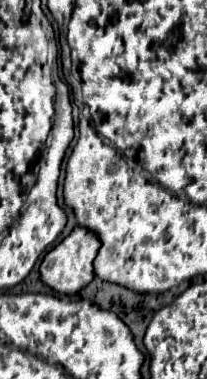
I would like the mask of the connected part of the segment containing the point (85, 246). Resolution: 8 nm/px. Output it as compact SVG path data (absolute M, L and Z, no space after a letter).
M74 228L60 244L56 244L42 260L40 264L40 280L52 288L54 292L58 294L64 294L64 296L74 296L78 294L84 286L88 286L94 278L94 272L92 272L92 260L96 258L96 252L100 248L100 242L98 238L84 230L84 228Z

